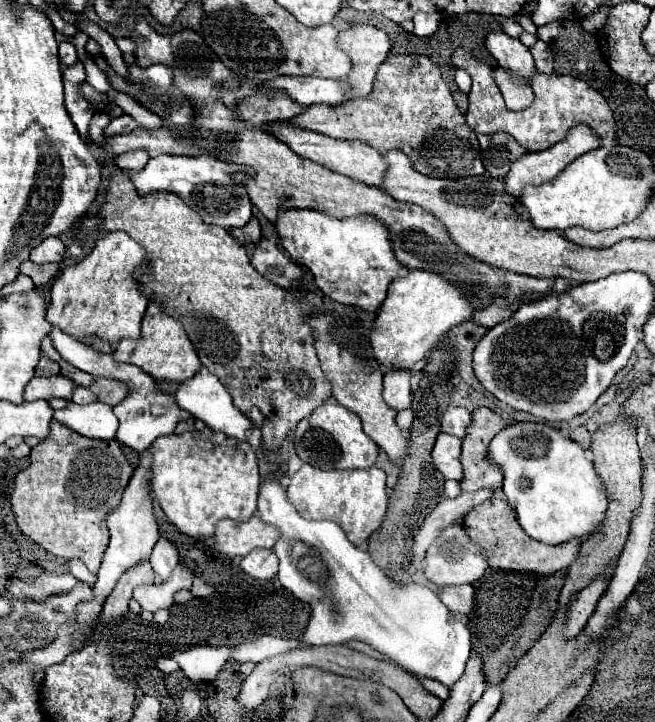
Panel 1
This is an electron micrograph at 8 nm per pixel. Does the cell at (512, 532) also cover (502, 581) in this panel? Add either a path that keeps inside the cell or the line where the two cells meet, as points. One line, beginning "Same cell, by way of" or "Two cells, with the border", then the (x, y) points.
Two cells, with the border (492, 569), (519, 572), (534, 572), (542, 575), (551, 575), (555, 574), (555, 572), (559, 572), (559, 570), (568, 569)

